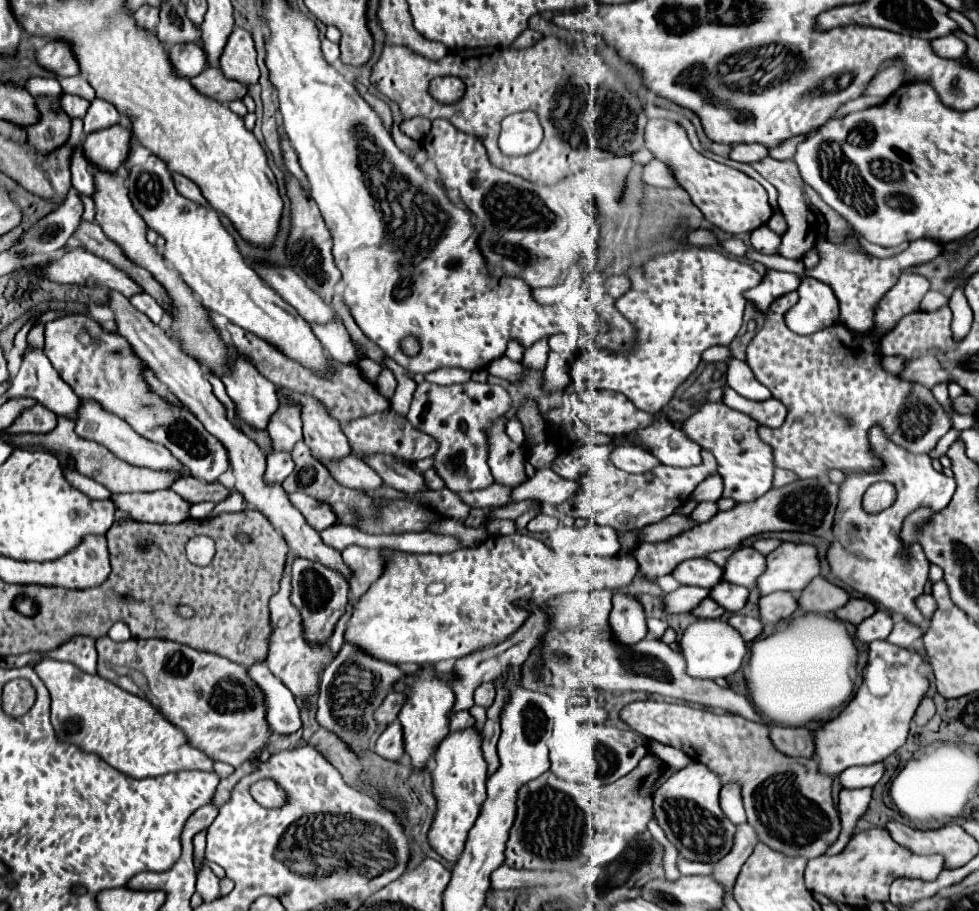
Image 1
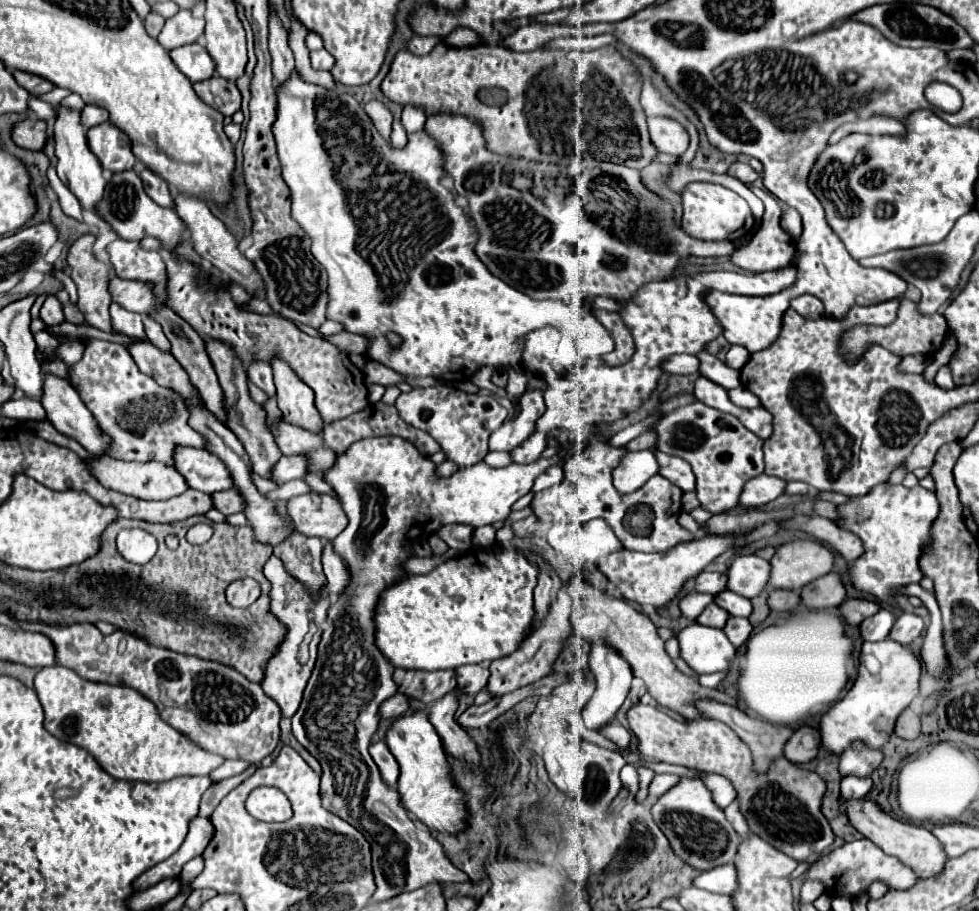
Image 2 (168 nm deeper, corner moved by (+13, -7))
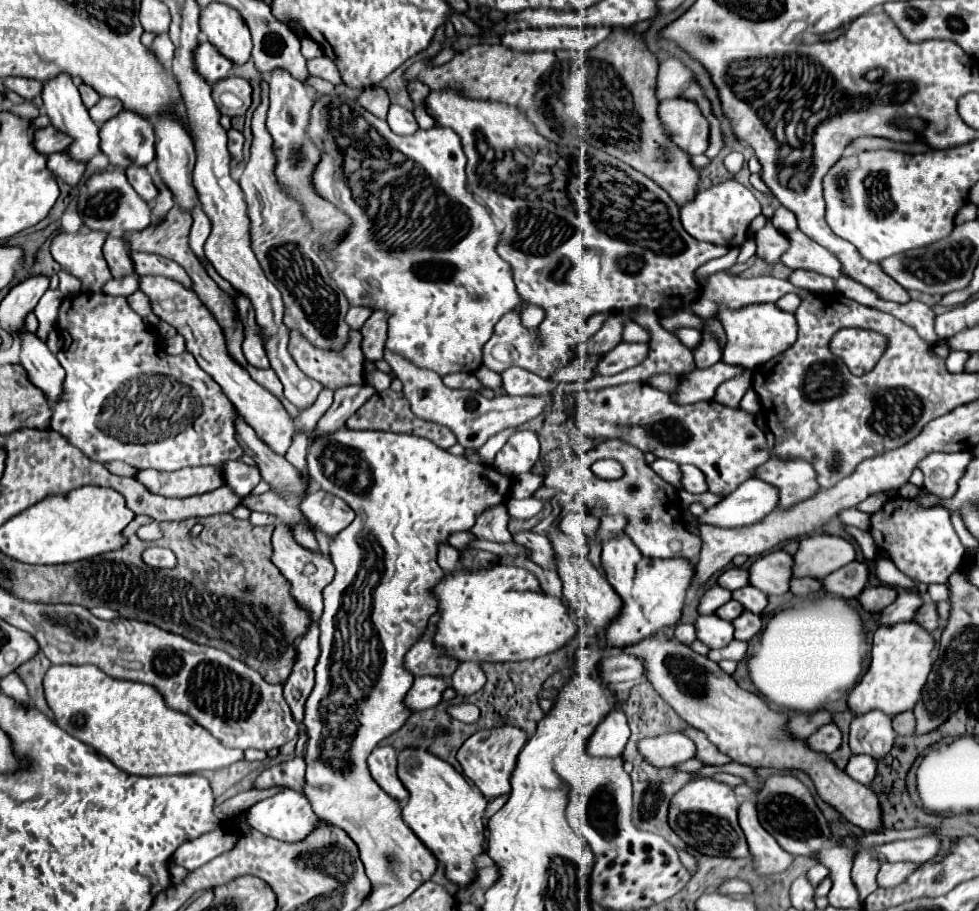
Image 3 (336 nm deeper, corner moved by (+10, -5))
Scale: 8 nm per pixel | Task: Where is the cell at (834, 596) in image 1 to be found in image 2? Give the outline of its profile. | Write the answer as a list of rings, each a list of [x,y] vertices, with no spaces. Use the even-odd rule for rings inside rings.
[[[829,573],[813,583],[805,585],[801,591],[801,605],[807,609],[831,609],[839,607],[845,599],[845,587],[839,575]]]

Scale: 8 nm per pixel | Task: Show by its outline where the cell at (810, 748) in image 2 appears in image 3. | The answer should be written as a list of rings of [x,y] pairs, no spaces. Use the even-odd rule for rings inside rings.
[[[834,723],[832,725],[824,725],[812,737],[808,737],[808,745],[814,751],[824,751],[824,753],[830,755],[842,745],[842,731]]]

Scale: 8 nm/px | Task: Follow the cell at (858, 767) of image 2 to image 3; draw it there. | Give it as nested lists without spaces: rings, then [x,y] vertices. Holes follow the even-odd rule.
[[[868,711],[852,719],[850,725],[850,749],[856,755],[870,755],[882,759],[888,755],[894,743],[894,729],[890,717],[880,711]]]

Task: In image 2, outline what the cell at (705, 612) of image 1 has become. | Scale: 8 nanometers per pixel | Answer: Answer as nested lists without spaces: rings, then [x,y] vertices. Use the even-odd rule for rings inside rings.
[[[711,603],[709,607],[705,607],[705,611],[697,617],[697,621],[701,625],[709,625],[709,627],[717,627],[717,629],[721,629],[727,619],[729,619],[729,613],[723,611],[721,607],[717,607],[715,603]]]

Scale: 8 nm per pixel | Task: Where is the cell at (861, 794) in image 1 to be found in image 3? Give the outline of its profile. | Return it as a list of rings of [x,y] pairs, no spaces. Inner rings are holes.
[[[852,755],[846,765],[846,773],[862,785],[870,785],[876,775],[876,759],[868,755]]]

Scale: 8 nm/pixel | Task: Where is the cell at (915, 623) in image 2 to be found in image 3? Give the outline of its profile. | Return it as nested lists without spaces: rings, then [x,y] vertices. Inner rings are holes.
[[[926,603],[926,605],[922,605],[920,609],[918,609],[918,613],[916,613],[916,621],[924,627],[924,629],[928,629],[928,631],[934,631],[934,629],[938,629],[938,611],[936,611],[936,603]]]

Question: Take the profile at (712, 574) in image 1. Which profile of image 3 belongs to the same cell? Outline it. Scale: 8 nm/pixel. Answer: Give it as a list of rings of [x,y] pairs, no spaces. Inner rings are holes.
[[[730,567],[718,577],[718,585],[726,587],[730,591],[736,591],[736,589],[740,589],[740,587],[750,583],[748,577],[750,577],[750,573],[748,573],[746,567]]]

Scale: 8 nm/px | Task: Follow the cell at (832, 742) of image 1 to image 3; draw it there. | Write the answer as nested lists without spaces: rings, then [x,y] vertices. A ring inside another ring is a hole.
[[[916,621],[896,623],[892,627],[878,627],[872,643],[872,663],[862,681],[852,689],[848,697],[850,711],[862,715],[870,709],[880,709],[894,717],[916,705],[926,677],[932,669],[934,637]]]

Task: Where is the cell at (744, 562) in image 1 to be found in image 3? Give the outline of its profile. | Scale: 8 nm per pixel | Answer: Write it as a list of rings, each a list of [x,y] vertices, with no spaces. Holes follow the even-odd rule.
[[[776,549],[750,567],[750,585],[756,585],[768,595],[784,595],[790,589],[792,565],[792,555]]]

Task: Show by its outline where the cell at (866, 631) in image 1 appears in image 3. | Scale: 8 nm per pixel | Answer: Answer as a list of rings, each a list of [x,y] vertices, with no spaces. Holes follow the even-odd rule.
[[[900,591],[896,601],[882,611],[880,625],[896,625],[902,621],[912,621],[920,605],[922,597],[918,591]]]

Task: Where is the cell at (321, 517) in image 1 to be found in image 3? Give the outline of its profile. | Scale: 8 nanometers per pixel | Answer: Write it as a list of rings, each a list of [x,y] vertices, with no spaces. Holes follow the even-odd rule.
[[[322,489],[308,493],[302,499],[300,509],[306,515],[308,523],[328,537],[334,537],[336,533],[346,529],[356,517],[346,501]]]

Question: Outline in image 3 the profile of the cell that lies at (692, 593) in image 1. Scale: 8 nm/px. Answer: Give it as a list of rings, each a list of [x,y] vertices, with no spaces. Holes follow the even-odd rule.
[[[716,585],[716,587],[712,587],[712,589],[708,589],[708,591],[704,593],[698,611],[700,611],[700,615],[712,615],[712,613],[716,613],[716,609],[718,609],[720,605],[728,603],[730,599],[732,599],[732,591]]]

